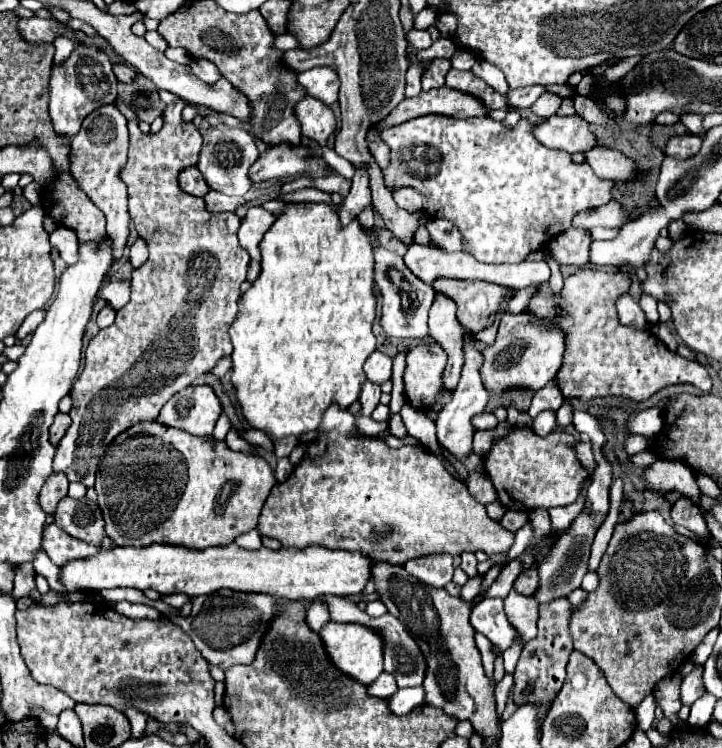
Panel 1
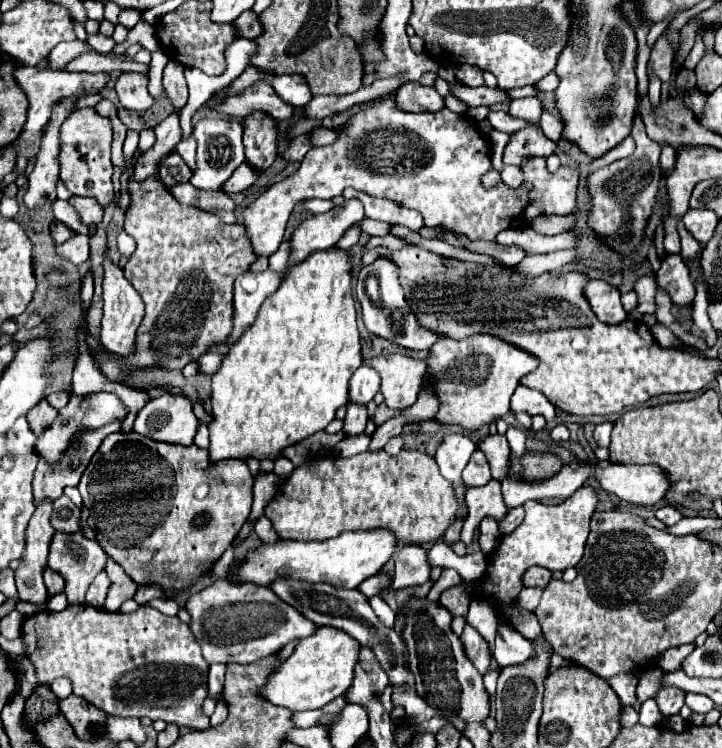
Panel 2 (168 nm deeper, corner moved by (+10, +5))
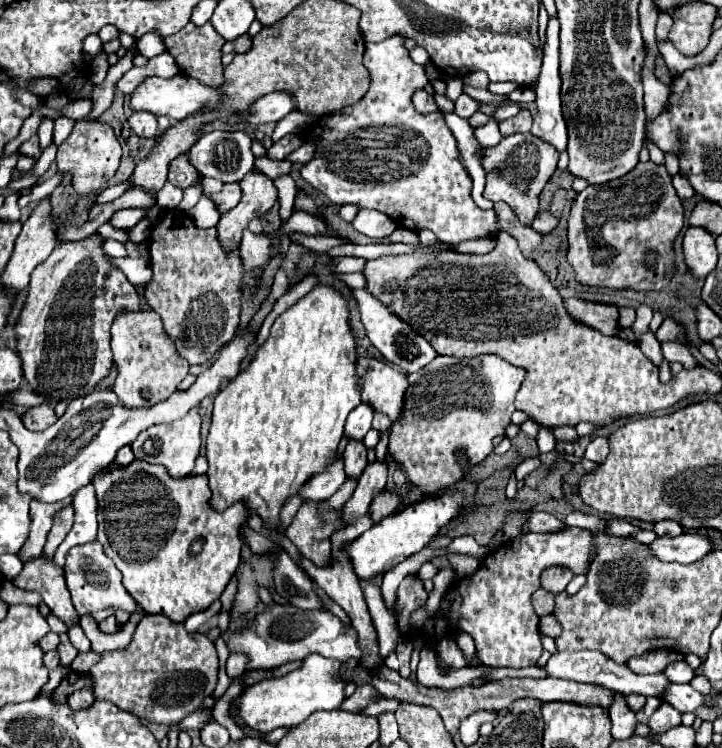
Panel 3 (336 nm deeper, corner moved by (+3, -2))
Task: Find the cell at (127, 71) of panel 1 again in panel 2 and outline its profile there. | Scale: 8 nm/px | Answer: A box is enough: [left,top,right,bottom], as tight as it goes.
[116,73,154,111]

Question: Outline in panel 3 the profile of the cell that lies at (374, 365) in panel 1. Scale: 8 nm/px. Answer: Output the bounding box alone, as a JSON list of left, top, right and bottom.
[345,402,373,440]

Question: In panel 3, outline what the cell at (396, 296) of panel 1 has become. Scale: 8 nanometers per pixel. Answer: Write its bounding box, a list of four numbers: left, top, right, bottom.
[353,290,437,372]

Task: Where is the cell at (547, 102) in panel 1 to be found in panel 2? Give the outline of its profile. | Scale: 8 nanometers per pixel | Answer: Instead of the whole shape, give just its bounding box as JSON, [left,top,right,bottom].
[508,97,542,123]

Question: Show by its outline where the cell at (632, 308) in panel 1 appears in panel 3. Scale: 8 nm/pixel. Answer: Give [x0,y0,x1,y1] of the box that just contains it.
[565,298,619,336]

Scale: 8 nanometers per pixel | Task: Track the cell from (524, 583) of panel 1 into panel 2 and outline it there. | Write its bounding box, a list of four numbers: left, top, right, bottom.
[524,567,552,589]

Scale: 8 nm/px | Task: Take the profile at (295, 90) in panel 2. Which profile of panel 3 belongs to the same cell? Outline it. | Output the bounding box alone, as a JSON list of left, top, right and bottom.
[249,92,295,124]

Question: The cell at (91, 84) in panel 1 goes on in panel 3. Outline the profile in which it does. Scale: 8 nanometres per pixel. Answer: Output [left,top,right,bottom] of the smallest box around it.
[3,198,59,292]

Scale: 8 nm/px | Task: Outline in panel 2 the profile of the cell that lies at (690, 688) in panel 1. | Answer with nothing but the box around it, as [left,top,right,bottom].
[656,687,684,717]

